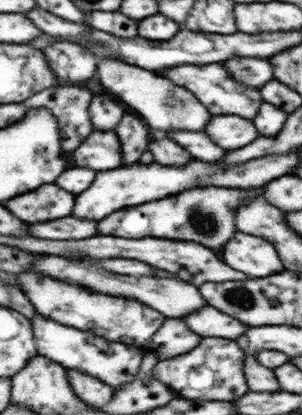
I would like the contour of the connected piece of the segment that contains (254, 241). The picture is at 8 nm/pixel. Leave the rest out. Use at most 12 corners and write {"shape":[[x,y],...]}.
{"shape":[[242,232],[222,258],[250,278],[284,271],[272,244]]}

